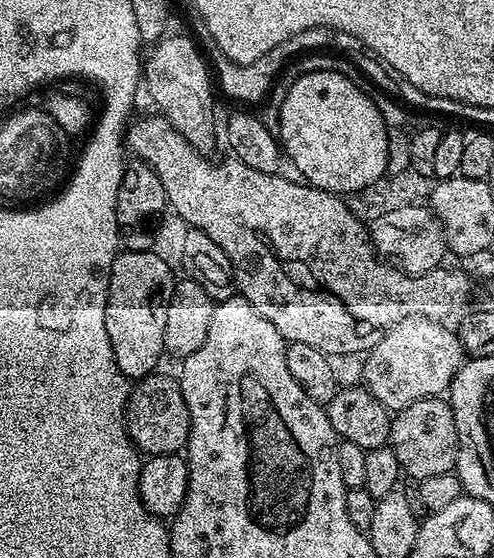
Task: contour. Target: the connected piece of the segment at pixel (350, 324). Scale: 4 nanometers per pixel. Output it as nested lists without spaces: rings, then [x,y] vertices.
[[[153,114],[154,116],[146,116],[143,120],[135,119],[129,125],[128,131],[124,136],[124,144],[127,149],[130,148],[135,157],[143,160],[148,166],[152,166],[152,170],[156,170],[160,182],[164,182],[164,190],[166,191],[166,203],[169,211],[173,215],[184,218],[184,222],[191,228],[200,230],[204,234],[208,234],[208,238],[212,238],[212,242],[216,242],[216,246],[220,246],[220,250],[224,250],[224,254],[228,254],[228,262],[232,262],[232,270],[234,271],[235,289],[248,302],[252,302],[252,306],[256,306],[256,310],[260,310],[260,314],[264,314],[264,318],[268,318],[268,322],[272,322],[272,326],[276,326],[276,330],[280,330],[280,334],[289,343],[305,342],[306,345],[312,346],[316,350],[320,350],[324,355],[331,358],[339,358],[338,356],[354,356],[365,354],[371,348],[376,346],[376,342],[380,342],[380,338],[384,338],[384,334],[388,330],[392,330],[392,326],[396,326],[396,322],[404,322],[404,318],[409,316],[429,316],[431,318],[441,317],[442,311],[446,308],[449,300],[462,300],[469,290],[470,284],[466,281],[466,276],[462,272],[446,272],[443,271],[438,275],[428,276],[409,276],[403,272],[401,268],[390,263],[389,260],[378,255],[374,251],[374,245],[370,243],[370,234],[364,221],[352,212],[346,205],[345,199],[341,195],[333,192],[325,192],[319,188],[312,188],[305,182],[298,180],[289,180],[283,174],[260,174],[260,170],[252,170],[252,166],[244,166],[244,162],[233,158],[227,158],[217,164],[214,160],[209,160],[209,155],[203,154],[199,149],[191,146],[184,137],[177,132],[167,122],[166,117],[161,114]]]

